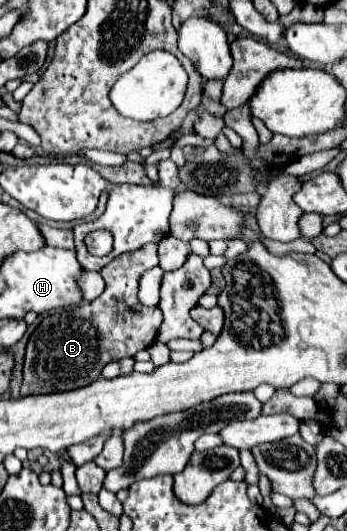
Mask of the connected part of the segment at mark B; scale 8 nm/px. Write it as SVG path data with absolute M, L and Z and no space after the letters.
M150 242L132 253L124 253L100 271L106 289L98 299L92 303L82 303L80 307L68 307L64 311L46 315L26 345L20 395L40 395L84 387L86 383L92 383L100 377L106 363L118 361L122 357L134 357L140 349L146 349L156 339L162 313L158 307L142 307L136 293L142 273L156 265L156 243Z

